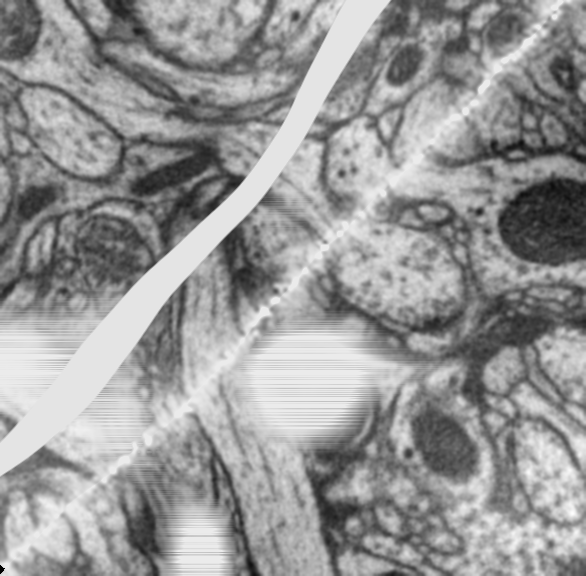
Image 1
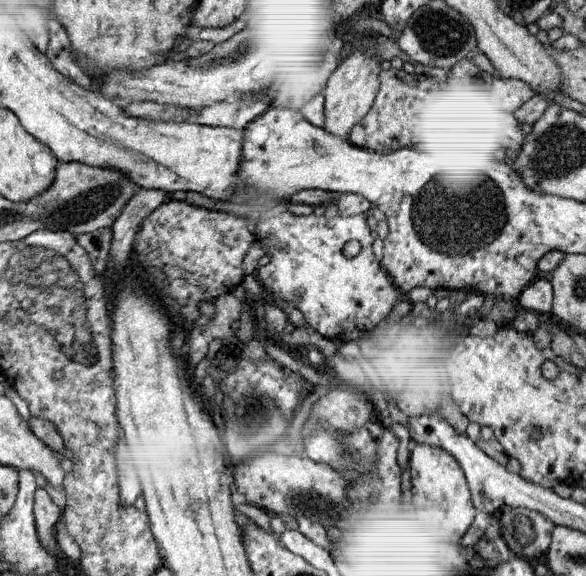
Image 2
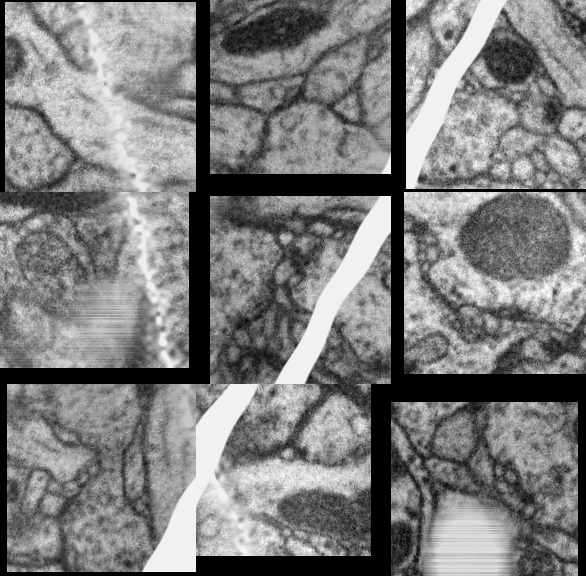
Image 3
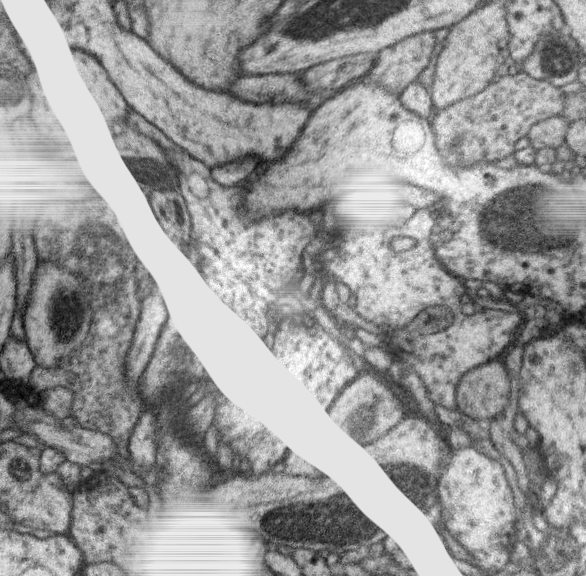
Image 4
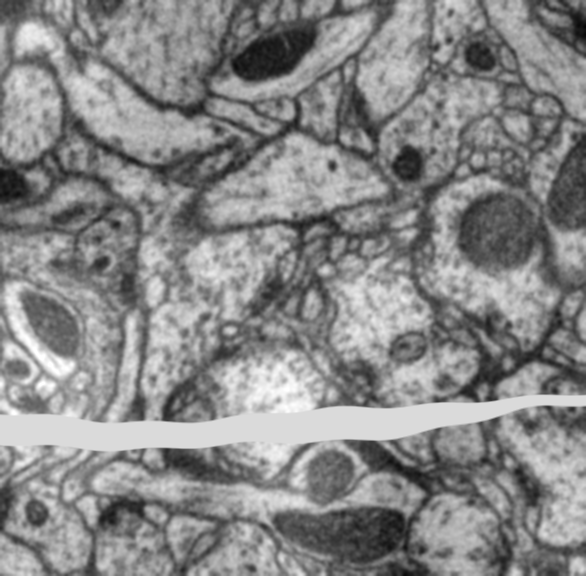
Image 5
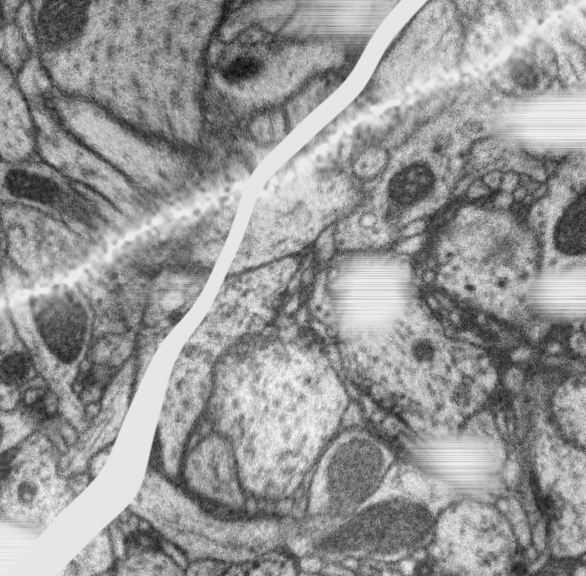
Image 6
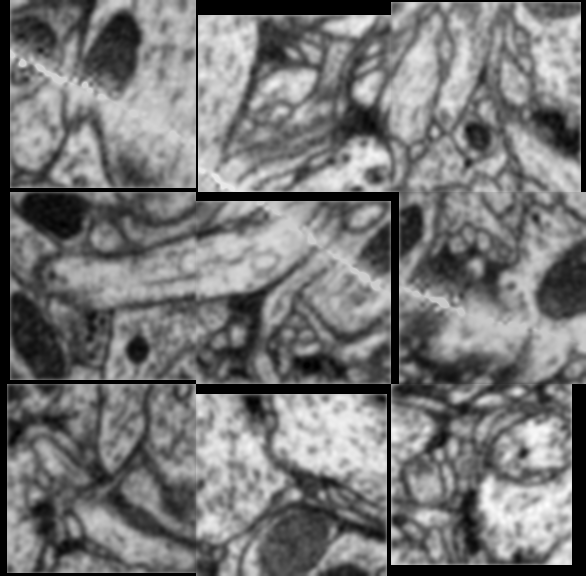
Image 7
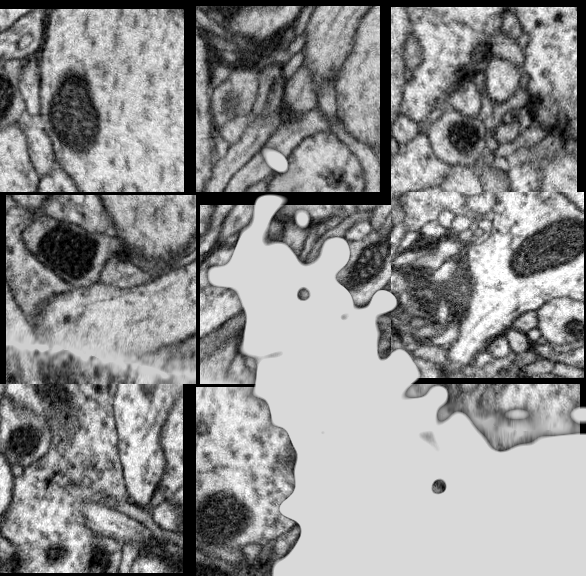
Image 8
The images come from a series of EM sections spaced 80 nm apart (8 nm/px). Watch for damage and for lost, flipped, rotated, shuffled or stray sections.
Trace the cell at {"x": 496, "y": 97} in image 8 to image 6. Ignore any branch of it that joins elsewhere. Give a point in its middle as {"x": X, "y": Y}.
{"x": 578, "y": 29}

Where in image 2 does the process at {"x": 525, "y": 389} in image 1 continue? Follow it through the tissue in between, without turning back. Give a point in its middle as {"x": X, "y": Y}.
{"x": 490, "y": 485}

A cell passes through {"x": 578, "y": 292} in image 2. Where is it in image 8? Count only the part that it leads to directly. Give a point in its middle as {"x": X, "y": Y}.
{"x": 565, "y": 321}

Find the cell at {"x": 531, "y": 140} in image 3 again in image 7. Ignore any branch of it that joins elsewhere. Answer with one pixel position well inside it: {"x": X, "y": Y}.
{"x": 469, "y": 205}

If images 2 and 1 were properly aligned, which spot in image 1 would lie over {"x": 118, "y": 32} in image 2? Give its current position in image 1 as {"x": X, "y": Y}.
{"x": 199, "y": 47}

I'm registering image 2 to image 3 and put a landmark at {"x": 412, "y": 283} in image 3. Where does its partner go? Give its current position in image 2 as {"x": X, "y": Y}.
{"x": 367, "y": 267}

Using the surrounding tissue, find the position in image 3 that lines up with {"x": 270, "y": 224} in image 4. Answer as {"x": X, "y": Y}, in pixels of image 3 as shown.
{"x": 237, "y": 243}

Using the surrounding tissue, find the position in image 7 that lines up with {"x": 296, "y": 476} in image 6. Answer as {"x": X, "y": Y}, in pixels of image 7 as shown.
{"x": 237, "y": 529}

